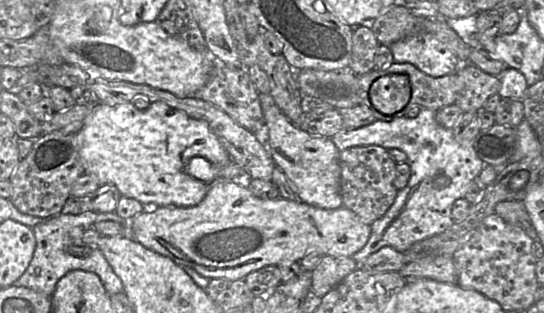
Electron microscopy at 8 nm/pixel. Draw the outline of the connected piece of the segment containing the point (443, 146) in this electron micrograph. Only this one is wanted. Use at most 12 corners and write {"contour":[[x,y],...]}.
{"contour":[[421,107],[331,137],[341,152],[398,148],[411,169],[370,224],[358,264],[450,228],[486,166]]}

